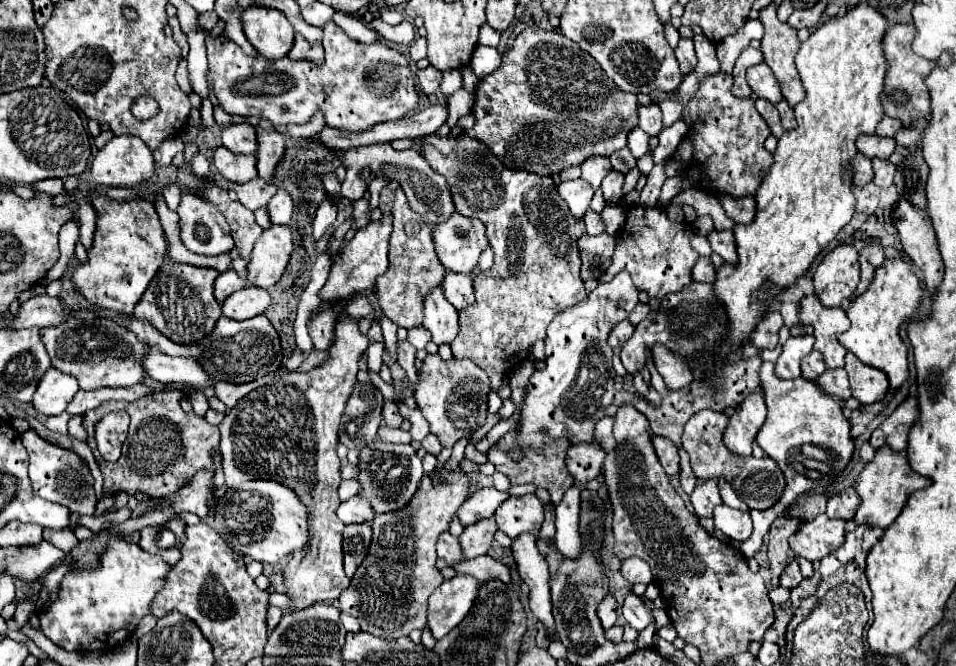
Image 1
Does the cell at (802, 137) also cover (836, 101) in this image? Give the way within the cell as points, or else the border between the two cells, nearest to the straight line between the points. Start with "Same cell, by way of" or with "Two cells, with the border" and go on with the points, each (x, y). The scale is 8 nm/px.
Same cell, by way of (820, 129)

